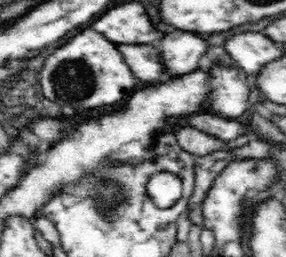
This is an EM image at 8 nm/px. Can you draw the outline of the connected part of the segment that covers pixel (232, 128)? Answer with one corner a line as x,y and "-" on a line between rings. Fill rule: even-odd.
199,113
187,118
187,126
193,127
201,132
216,136
219,140
235,140
237,136
245,134
245,126
219,115

